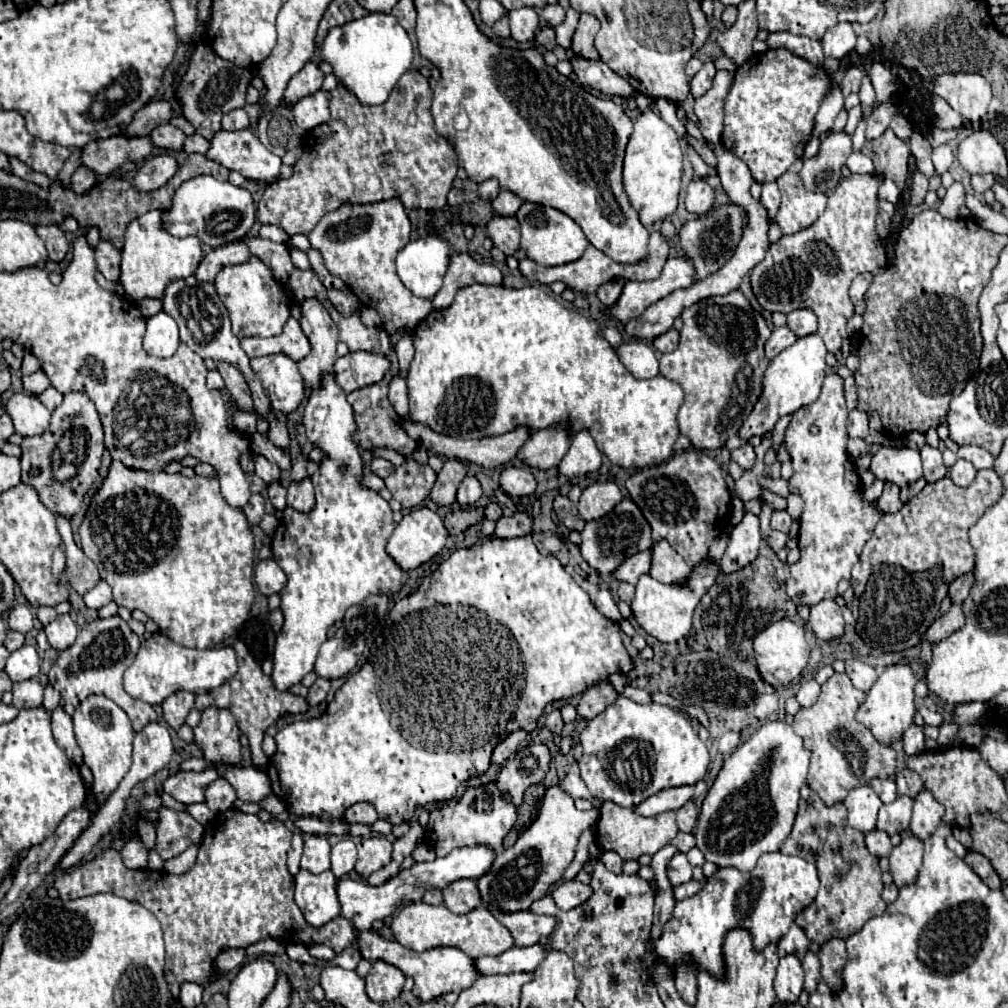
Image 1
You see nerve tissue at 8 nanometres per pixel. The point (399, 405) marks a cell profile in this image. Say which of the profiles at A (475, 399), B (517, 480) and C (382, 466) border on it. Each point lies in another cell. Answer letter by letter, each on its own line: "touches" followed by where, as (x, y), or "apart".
A: touches (407, 397)
B: apart
C: apart

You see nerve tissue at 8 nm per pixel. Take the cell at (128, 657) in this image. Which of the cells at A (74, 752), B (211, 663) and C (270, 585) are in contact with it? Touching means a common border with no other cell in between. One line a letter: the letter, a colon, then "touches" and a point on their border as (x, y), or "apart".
A: touches (64, 710)
B: touches (123, 682)
C: apart

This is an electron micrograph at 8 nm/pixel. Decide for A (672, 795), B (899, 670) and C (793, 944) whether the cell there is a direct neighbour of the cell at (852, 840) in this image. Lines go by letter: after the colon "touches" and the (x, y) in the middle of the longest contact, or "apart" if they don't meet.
A: apart
B: apart
C: touches (802, 930)

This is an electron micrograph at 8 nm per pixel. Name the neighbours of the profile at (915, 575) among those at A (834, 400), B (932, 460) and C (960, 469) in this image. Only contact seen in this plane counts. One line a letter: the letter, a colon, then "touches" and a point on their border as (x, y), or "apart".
A: touches (863, 546)
B: touches (937, 480)
C: touches (962, 486)

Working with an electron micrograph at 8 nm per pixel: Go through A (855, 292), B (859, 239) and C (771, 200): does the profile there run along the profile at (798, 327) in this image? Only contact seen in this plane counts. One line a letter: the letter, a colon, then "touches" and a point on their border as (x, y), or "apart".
A: apart
B: touches (812, 312)
C: apart

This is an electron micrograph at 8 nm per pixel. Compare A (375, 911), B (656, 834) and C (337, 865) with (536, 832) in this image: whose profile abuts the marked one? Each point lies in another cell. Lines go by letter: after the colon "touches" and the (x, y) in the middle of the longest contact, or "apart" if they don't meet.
A: touches (490, 867)
B: touches (598, 816)
C: apart

